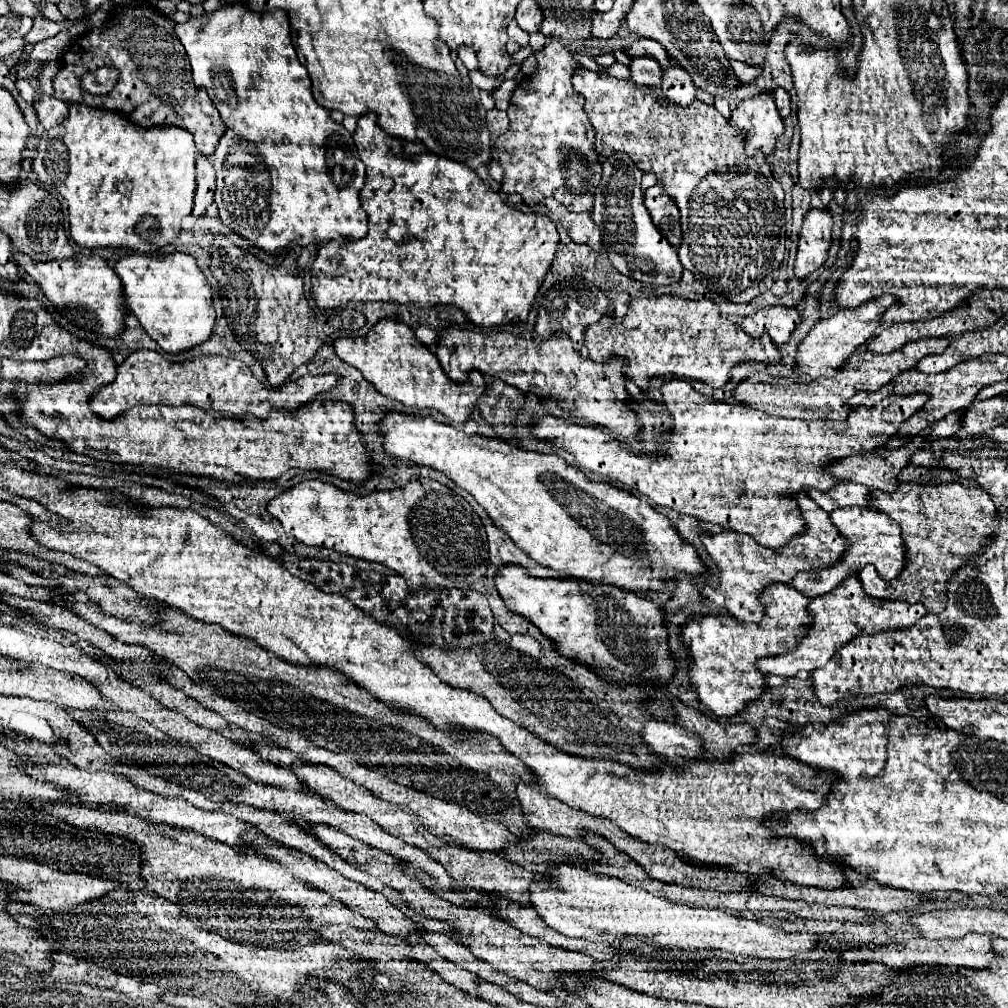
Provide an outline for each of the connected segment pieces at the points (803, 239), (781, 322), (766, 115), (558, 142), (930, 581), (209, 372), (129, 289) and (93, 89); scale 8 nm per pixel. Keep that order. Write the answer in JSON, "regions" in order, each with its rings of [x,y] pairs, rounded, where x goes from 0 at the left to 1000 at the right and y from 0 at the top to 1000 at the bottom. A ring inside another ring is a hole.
{"regions":[[[[806,205],[796,221],[790,253],[790,275],[800,275],[810,269],[821,255],[825,237],[825,213],[821,207]]],[[[760,303],[760,305],[750,307],[746,313],[738,314],[734,318],[734,324],[746,334],[754,334],[760,330],[772,342],[784,336],[784,330],[790,326],[794,318],[796,314],[788,305]]],[[[754,90],[748,96],[736,98],[730,108],[726,108],[724,124],[738,130],[740,152],[758,152],[768,150],[768,140],[778,132],[776,116],[770,110],[766,90]]],[[[544,39],[544,45],[536,49],[536,53],[530,53],[534,59],[534,70],[528,76],[522,76],[514,82],[506,106],[506,128],[504,132],[496,134],[490,142],[490,154],[496,160],[500,168],[498,178],[498,189],[500,191],[516,191],[520,201],[532,203],[538,199],[538,195],[550,195],[556,199],[563,209],[587,209],[589,201],[589,188],[595,182],[595,156],[589,148],[589,126],[583,120],[583,114],[579,110],[579,96],[567,88],[567,72],[575,66],[575,63],[569,59],[569,55],[550,39]]],[[[893,479],[887,489],[867,485],[861,491],[861,503],[879,509],[895,525],[895,537],[899,543],[899,557],[895,568],[889,574],[877,576],[867,561],[859,561],[851,566],[851,574],[861,590],[885,596],[917,596],[921,608],[933,608],[937,604],[937,580],[942,568],[962,553],[968,551],[972,541],[984,531],[988,501],[984,493],[972,483],[956,483],[952,479],[935,481],[907,481]]],[[[135,346],[129,350],[119,362],[117,362],[117,372],[111,380],[99,384],[95,388],[87,402],[89,406],[101,414],[101,416],[113,416],[119,410],[135,404],[135,402],[196,402],[200,406],[214,406],[226,414],[232,416],[244,416],[244,414],[256,414],[264,416],[268,406],[292,406],[302,400],[308,400],[313,392],[319,380],[319,388],[329,386],[335,380],[337,372],[335,370],[323,370],[319,376],[304,372],[292,380],[284,382],[262,382],[258,380],[248,364],[242,358],[220,354],[220,352],[204,352],[196,354],[190,358],[175,360],[167,358],[161,350],[149,348],[149,346]]],[[[187,251],[157,253],[123,253],[115,265],[115,273],[121,279],[123,299],[131,311],[135,311],[143,328],[167,350],[177,350],[192,342],[202,340],[212,324],[214,311],[210,305],[210,289],[194,263],[194,255]]],[[[103,66],[91,72],[85,72],[81,76],[81,86],[93,94],[101,94],[101,92],[111,90],[115,80],[117,80],[117,70],[113,66]]]]}

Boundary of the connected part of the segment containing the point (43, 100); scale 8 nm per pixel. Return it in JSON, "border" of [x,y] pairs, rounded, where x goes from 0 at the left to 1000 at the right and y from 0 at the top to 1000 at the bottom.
{"border":[[[42,94],[36,102],[34,102],[34,108],[36,108],[36,114],[38,114],[38,120],[44,128],[50,128],[54,124],[60,122],[62,116],[65,116],[65,102],[56,98],[56,96],[48,96],[48,94]]]}

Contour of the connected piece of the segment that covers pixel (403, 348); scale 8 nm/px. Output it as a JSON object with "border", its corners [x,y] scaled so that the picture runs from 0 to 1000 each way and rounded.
{"border":[[[377,316],[375,326],[367,328],[363,334],[333,336],[331,348],[339,358],[353,364],[361,376],[373,384],[373,388],[401,400],[403,404],[433,406],[448,418],[464,418],[466,404],[472,404],[474,394],[482,386],[482,376],[478,370],[468,370],[468,376],[460,382],[444,378],[433,352],[413,336],[411,328],[403,320],[391,316]]]}

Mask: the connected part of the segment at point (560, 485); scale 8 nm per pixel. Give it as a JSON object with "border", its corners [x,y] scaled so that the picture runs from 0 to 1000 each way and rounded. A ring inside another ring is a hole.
{"border":[[[397,408],[381,410],[375,420],[379,443],[385,451],[421,463],[429,463],[446,473],[454,483],[464,487],[516,545],[520,545],[532,559],[558,566],[563,572],[581,574],[587,578],[605,578],[619,586],[637,588],[643,584],[655,586],[657,576],[671,574],[677,566],[694,570],[700,563],[694,559],[688,541],[679,539],[669,521],[639,495],[629,493],[613,483],[583,475],[575,465],[563,461],[554,451],[538,451],[526,445],[510,443],[498,436],[480,432],[462,432],[448,422],[438,422],[427,412],[403,412]]]}

